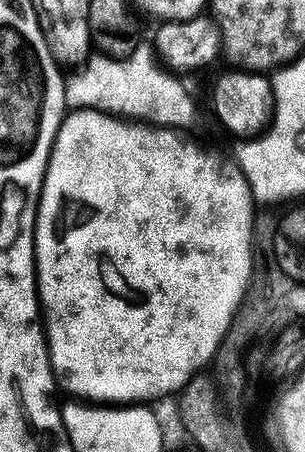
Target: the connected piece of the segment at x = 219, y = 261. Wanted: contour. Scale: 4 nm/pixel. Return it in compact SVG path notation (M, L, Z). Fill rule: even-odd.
M78 108L69 111L65 115L64 121L60 124L58 134L52 143L52 153L46 166L44 175L44 185L40 191L40 205L36 208L36 293L40 296L40 310L44 322L44 335L48 338L48 357L52 363L52 374L56 377L59 387L65 388L68 392L73 392L73 397L84 402L103 402L108 406L132 406L137 402L152 402L159 396L168 396L179 393L180 389L187 385L188 381L197 375L196 372L215 352L219 353L222 348L224 335L228 333L228 327L233 318L236 317L238 306L248 295L249 287L252 283L252 270L254 267L254 248L252 252L252 191L242 174L242 170L237 166L235 159L223 156L220 152L215 152L212 148L203 148L196 140L191 140L188 134L180 130L170 128L158 128L155 126L143 126L117 116L110 116L106 112L97 112L95 108Z

